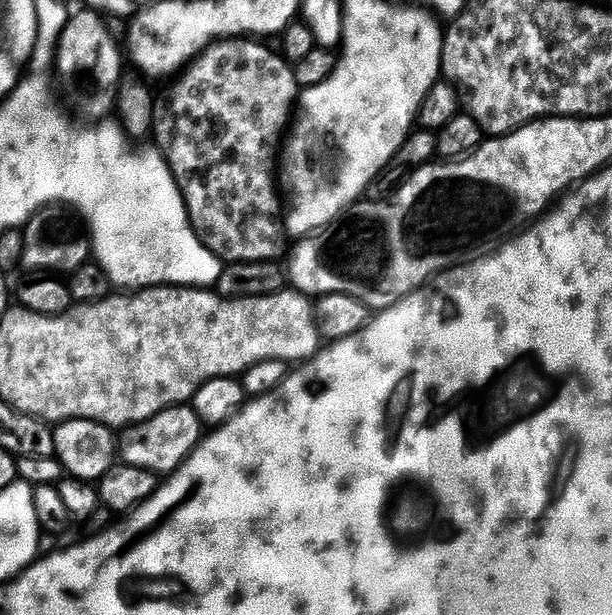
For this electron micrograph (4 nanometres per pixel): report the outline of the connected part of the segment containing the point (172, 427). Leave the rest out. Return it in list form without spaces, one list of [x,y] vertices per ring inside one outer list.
[[[189,404],[169,405],[152,419],[129,426],[120,437],[120,457],[125,464],[144,467],[159,475],[175,473],[190,457],[190,453],[204,436],[204,426]]]

